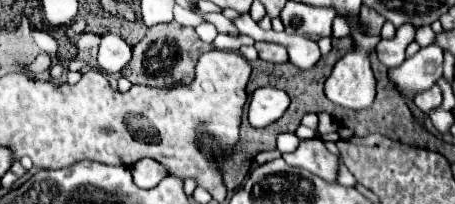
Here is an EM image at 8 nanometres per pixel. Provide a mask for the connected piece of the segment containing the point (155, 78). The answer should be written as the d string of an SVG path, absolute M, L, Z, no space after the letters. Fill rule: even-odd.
M175 20L169 24L157 24L157 26L147 28L145 38L133 46L133 58L121 70L121 76L133 84L157 86L157 88L167 88L167 86L181 84L181 82L191 82L193 68L195 68L197 56L201 56L201 50L209 52L209 50L213 50L213 46L201 42L193 28L185 28L185 26L177 24Z

